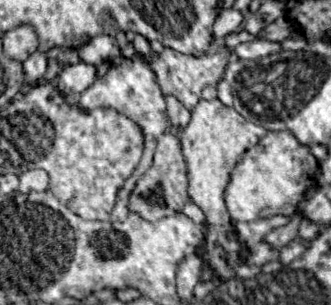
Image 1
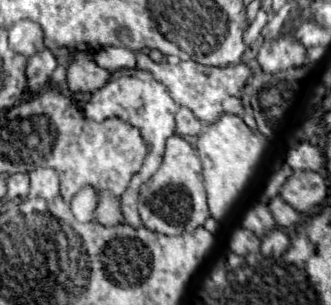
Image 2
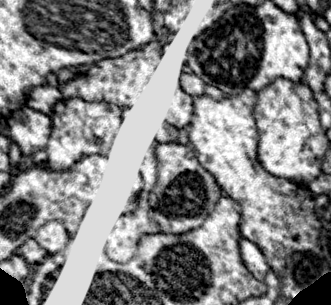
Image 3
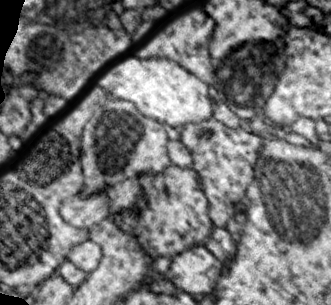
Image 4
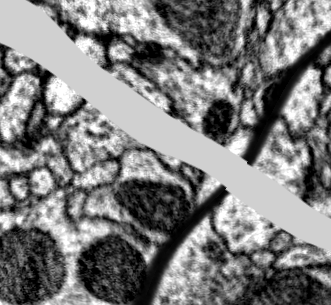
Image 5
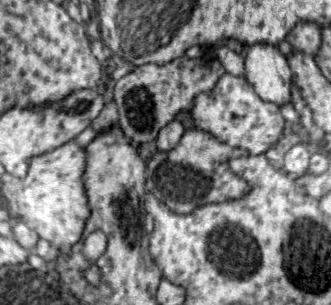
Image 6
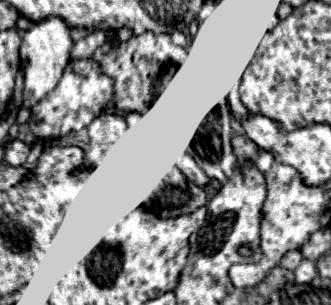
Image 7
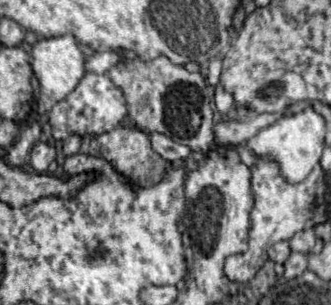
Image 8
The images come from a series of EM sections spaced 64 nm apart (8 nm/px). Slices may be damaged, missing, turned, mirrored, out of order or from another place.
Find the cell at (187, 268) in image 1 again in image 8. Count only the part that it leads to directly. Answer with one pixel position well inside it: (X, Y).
(160, 297)

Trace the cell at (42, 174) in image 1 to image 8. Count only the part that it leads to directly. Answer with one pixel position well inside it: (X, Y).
(42, 155)

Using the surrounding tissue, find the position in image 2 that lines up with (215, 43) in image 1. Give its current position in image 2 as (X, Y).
(242, 51)

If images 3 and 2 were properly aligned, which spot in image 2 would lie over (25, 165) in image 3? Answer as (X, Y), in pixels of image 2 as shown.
(57, 98)

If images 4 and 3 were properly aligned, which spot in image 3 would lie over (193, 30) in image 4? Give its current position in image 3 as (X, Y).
(282, 102)

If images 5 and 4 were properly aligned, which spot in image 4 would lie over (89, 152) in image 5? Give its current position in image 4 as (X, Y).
(138, 219)

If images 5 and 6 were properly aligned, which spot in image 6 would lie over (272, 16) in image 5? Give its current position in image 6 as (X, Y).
(81, 29)

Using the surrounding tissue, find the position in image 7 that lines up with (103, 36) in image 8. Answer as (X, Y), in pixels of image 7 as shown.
(93, 18)

